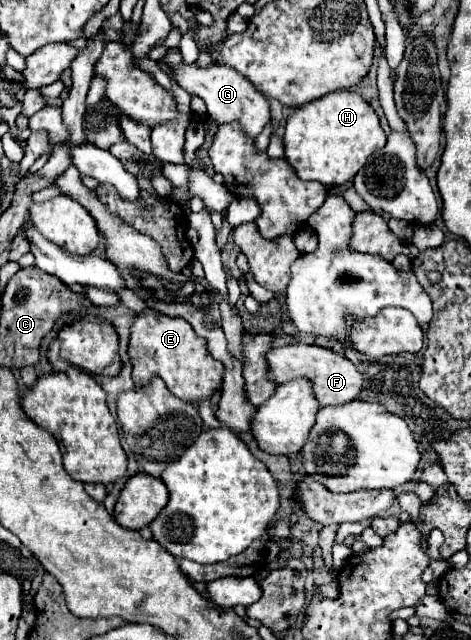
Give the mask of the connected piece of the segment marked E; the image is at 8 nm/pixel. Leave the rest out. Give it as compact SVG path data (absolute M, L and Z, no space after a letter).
M145 310L139 314L131 324L129 354L133 362L133 382L137 388L149 386L151 380L159 376L171 394L185 402L197 404L211 398L223 384L223 364L209 354L207 342L203 342L203 338L191 330L191 324L181 318L171 318L155 310Z

